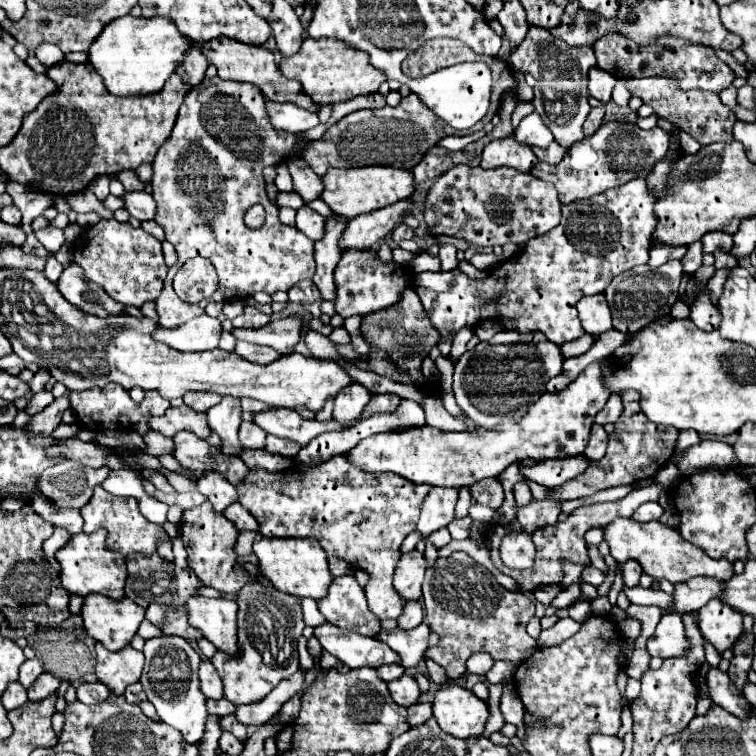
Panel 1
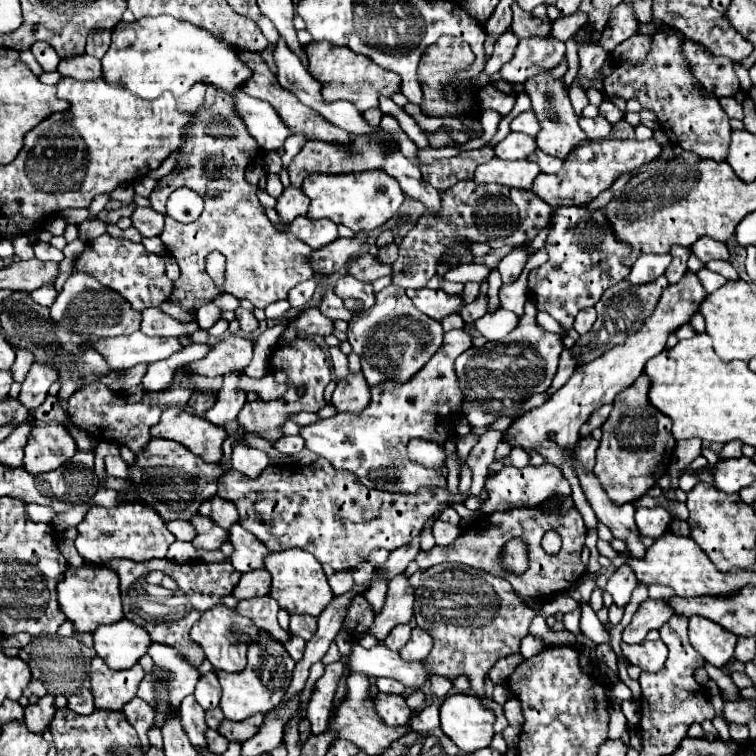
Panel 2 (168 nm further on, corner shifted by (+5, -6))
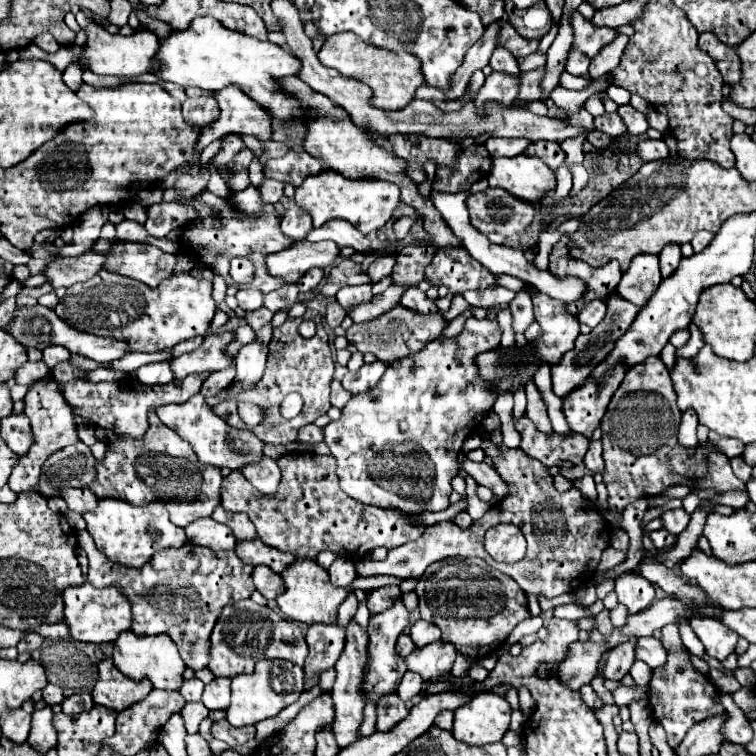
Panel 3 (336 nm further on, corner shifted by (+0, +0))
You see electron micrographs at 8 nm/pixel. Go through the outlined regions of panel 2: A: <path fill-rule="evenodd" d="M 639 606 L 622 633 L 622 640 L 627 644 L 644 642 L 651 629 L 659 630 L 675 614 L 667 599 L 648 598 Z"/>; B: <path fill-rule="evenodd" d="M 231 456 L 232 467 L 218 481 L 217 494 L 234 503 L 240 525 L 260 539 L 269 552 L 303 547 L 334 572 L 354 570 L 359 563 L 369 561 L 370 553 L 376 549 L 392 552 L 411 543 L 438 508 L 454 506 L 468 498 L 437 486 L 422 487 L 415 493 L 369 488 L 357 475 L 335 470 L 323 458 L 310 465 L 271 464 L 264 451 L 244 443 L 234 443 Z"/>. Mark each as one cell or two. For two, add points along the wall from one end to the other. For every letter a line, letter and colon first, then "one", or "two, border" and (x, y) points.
A: one
B: two, border (270, 464), (254, 478), (250, 478), (232, 467)

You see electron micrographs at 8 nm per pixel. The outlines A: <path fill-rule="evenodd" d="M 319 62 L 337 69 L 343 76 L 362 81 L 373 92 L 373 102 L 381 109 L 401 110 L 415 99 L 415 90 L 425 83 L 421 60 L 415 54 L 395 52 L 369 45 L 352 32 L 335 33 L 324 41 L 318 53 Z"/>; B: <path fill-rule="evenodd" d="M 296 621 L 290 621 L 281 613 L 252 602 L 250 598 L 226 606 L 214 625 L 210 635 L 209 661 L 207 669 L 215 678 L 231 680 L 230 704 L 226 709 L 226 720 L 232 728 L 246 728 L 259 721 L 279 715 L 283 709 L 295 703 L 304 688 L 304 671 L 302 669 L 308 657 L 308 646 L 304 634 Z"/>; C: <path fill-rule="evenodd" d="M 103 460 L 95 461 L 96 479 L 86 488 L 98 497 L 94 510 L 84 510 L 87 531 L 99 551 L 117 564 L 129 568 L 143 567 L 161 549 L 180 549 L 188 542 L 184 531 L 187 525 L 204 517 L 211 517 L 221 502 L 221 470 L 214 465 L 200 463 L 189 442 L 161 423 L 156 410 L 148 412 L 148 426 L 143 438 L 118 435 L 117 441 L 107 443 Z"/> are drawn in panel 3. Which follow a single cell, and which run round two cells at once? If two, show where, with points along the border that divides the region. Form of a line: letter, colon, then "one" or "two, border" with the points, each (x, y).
A: one
B: two, border (301, 668), (289, 660), (260, 659), (254, 665), (251, 672), (237, 675), (231, 680)
C: two, border (98, 498), (109, 496), (135, 505), (157, 500), (166, 509), (169, 519), (183, 528)

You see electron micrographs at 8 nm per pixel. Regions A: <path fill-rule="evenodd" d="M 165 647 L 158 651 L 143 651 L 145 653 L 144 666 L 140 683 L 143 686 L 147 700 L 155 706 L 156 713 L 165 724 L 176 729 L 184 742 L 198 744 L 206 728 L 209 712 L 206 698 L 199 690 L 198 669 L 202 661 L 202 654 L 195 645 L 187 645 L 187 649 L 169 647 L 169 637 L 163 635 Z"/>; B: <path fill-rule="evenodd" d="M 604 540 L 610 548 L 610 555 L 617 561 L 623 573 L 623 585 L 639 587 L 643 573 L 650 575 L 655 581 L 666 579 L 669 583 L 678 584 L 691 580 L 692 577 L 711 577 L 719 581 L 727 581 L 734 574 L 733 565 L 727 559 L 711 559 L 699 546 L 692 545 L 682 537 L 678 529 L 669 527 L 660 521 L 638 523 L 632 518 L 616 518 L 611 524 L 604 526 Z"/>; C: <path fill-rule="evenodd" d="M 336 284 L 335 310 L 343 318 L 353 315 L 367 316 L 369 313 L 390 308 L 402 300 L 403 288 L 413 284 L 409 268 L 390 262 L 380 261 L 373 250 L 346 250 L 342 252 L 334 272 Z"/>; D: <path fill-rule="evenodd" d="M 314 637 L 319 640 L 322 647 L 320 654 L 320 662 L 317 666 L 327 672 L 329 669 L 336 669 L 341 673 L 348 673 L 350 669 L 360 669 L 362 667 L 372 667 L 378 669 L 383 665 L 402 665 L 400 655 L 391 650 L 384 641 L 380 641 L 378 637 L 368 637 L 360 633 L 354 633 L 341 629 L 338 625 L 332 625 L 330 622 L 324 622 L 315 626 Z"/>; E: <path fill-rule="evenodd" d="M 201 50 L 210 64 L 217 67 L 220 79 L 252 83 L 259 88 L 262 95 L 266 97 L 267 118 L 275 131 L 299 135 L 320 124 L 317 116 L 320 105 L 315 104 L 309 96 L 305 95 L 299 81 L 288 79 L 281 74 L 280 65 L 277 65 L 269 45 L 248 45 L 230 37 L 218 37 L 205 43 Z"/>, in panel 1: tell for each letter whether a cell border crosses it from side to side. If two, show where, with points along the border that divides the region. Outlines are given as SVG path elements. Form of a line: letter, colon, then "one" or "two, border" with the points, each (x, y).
A: one
B: two, border (619, 564), (627, 559), (634, 559), (643, 572)
C: one
D: two, border (322, 650), (327, 650), (350, 668)
E: two, border (266, 100), (287, 101), (317, 113)

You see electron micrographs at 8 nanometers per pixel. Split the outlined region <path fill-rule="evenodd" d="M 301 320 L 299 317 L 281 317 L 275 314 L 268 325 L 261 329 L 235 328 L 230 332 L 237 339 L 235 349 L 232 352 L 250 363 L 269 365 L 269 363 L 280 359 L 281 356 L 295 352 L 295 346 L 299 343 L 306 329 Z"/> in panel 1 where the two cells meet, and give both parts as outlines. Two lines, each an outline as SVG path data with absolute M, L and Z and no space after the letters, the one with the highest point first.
M275 314L268 325L261 329L235 328L230 333L237 340L263 345L285 356L295 352L295 346L305 332L306 327L301 320L299 317L281 317Z
M237 340L234 348L232 352L237 356L258 365L269 365L269 363L280 359L282 356L275 349L270 349L263 345L251 344L251 342L243 340Z

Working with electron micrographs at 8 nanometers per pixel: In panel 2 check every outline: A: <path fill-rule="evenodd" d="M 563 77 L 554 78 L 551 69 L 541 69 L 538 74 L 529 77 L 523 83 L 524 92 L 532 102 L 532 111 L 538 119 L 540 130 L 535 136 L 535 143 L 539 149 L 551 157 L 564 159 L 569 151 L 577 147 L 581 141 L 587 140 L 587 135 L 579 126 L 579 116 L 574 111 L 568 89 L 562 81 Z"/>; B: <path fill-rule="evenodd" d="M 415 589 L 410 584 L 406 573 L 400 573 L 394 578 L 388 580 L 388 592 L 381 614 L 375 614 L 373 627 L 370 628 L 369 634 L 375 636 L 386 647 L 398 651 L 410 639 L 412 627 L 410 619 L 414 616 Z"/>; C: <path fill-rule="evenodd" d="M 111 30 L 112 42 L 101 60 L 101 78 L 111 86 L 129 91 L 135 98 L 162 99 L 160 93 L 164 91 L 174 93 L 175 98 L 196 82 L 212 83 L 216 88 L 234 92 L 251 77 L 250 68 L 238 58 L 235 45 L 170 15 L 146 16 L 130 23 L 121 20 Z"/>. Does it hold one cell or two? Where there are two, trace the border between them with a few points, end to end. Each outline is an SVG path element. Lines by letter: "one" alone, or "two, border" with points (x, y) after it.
A: one
B: two, border (407, 623), (399, 623), (395, 626), (383, 639), (383, 642)
C: one

